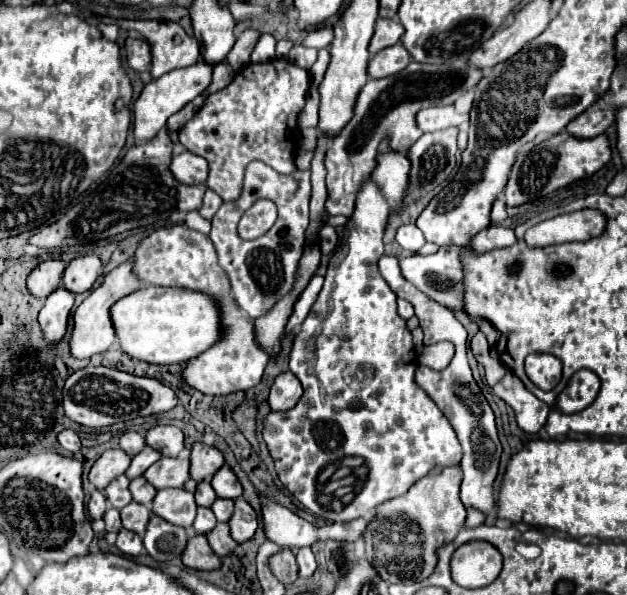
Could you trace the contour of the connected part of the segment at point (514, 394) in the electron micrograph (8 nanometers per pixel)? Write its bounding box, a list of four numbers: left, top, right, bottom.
[492,372,549,434]

